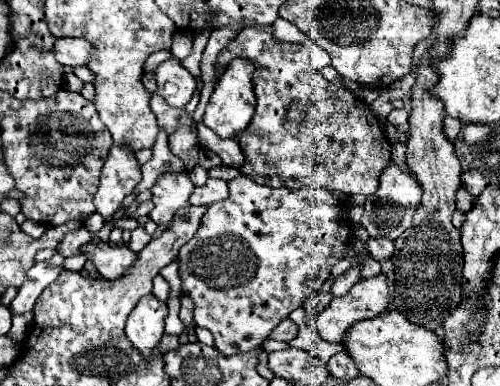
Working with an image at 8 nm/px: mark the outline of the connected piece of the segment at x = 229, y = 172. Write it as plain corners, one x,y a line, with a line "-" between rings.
225,165
213,167
209,169
208,172
209,177
223,179
227,182
241,175
238,169

